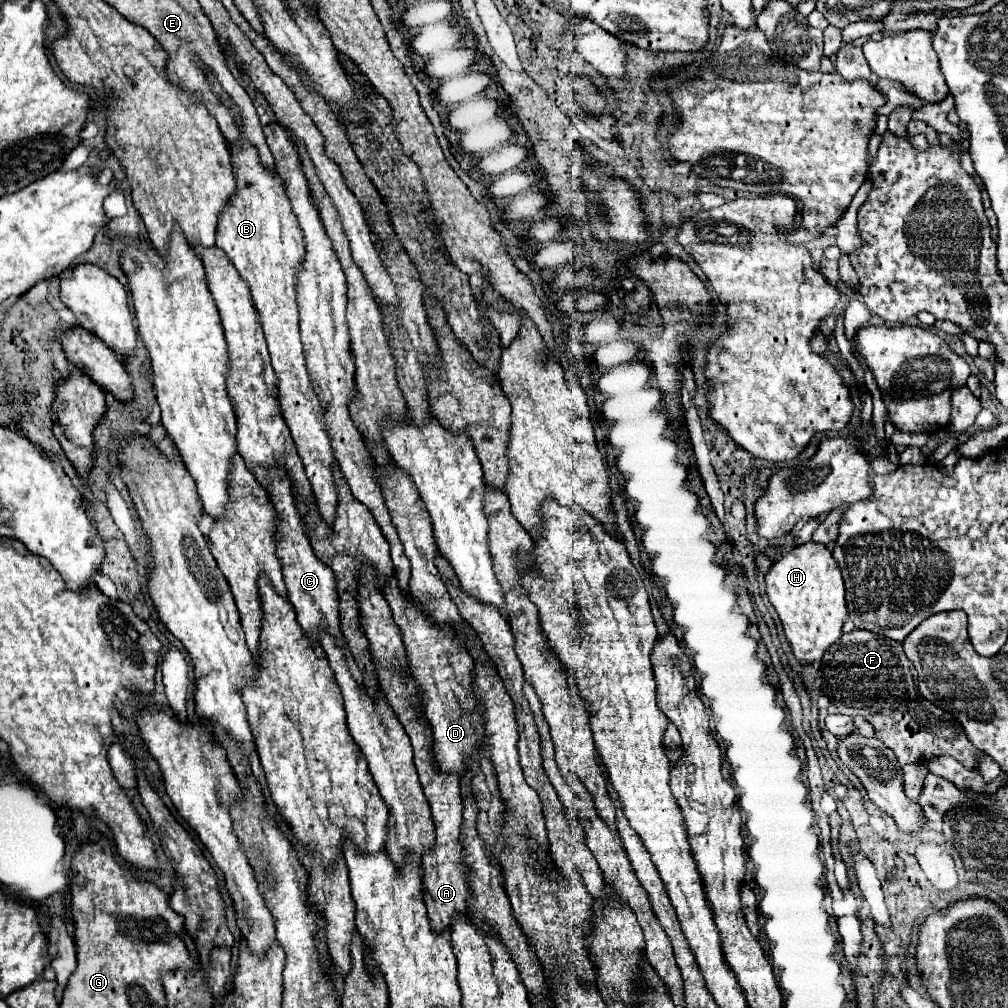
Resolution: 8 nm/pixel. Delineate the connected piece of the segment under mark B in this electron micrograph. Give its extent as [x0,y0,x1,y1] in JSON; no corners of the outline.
[217,144,337,524]

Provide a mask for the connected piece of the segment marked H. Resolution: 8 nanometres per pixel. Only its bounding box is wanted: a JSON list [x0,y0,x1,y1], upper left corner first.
[765,540,847,662]

